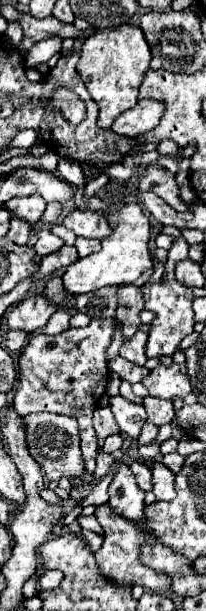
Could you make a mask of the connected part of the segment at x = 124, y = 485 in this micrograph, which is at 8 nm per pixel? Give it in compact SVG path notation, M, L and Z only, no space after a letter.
M119 465L115 471L115 479L109 485L109 507L117 515L127 517L127 521L143 521L145 519L145 491L139 489L135 477L127 465Z

